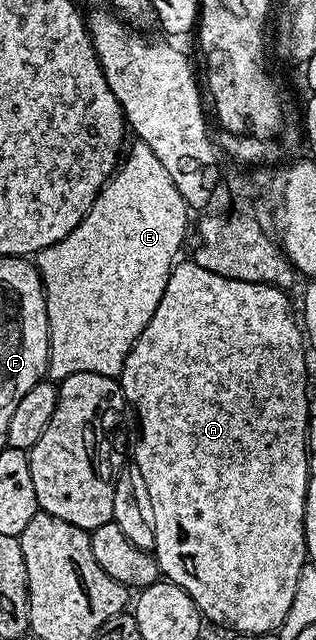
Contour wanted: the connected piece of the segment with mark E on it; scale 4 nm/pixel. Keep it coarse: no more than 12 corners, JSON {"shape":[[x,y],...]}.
{"shape":[[135,141],[41,249],[46,378],[119,376],[187,235]]}

